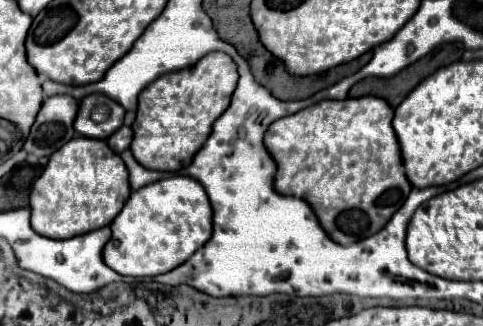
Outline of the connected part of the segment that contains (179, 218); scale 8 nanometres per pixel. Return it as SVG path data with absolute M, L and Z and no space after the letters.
M177 175L177 177L169 177L169 179L155 181L151 185L145 185L131 193L121 213L113 219L111 223L113 235L103 249L103 261L107 267L113 267L119 275L125 275L125 277L155 277L155 275L167 273L179 267L183 261L187 261L199 247L203 247L209 241L211 229L213 229L211 217L213 217L213 211L203 185L191 177Z

